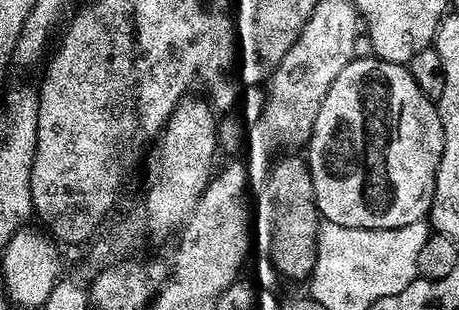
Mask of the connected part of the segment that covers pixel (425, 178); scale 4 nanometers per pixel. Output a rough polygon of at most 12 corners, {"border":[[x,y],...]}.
{"border":[[351,60],[305,145],[320,217],[431,211],[443,127],[408,65]]}

